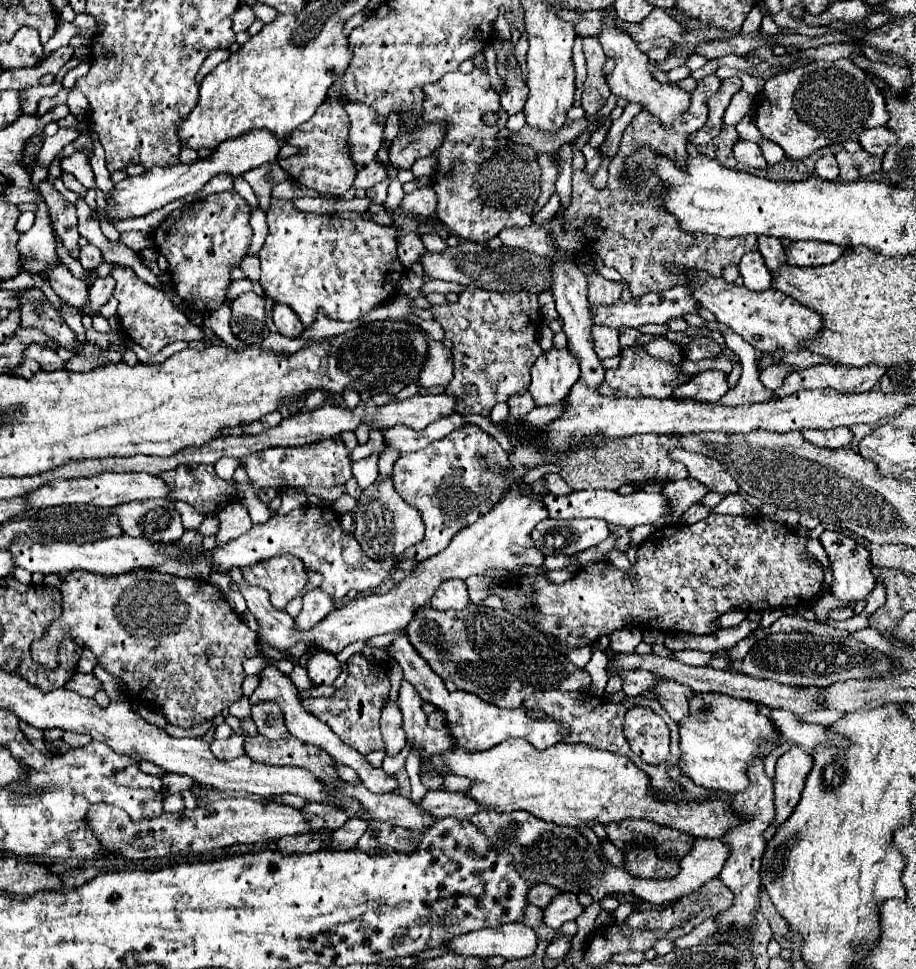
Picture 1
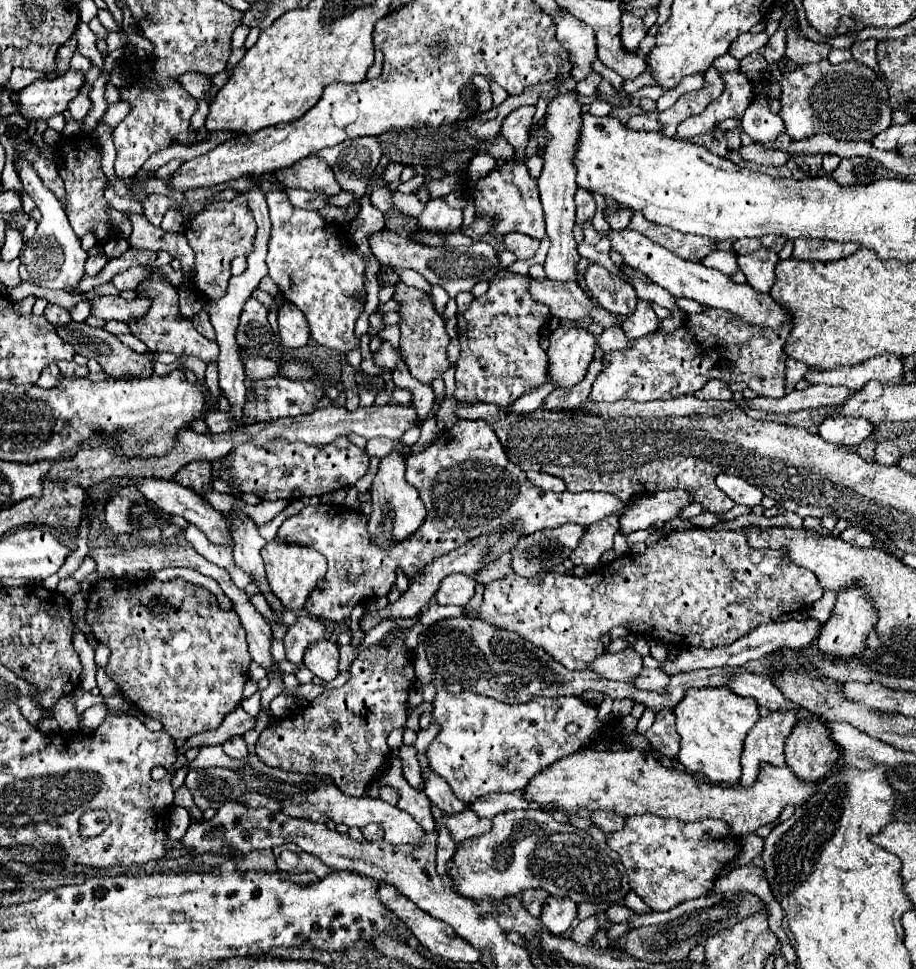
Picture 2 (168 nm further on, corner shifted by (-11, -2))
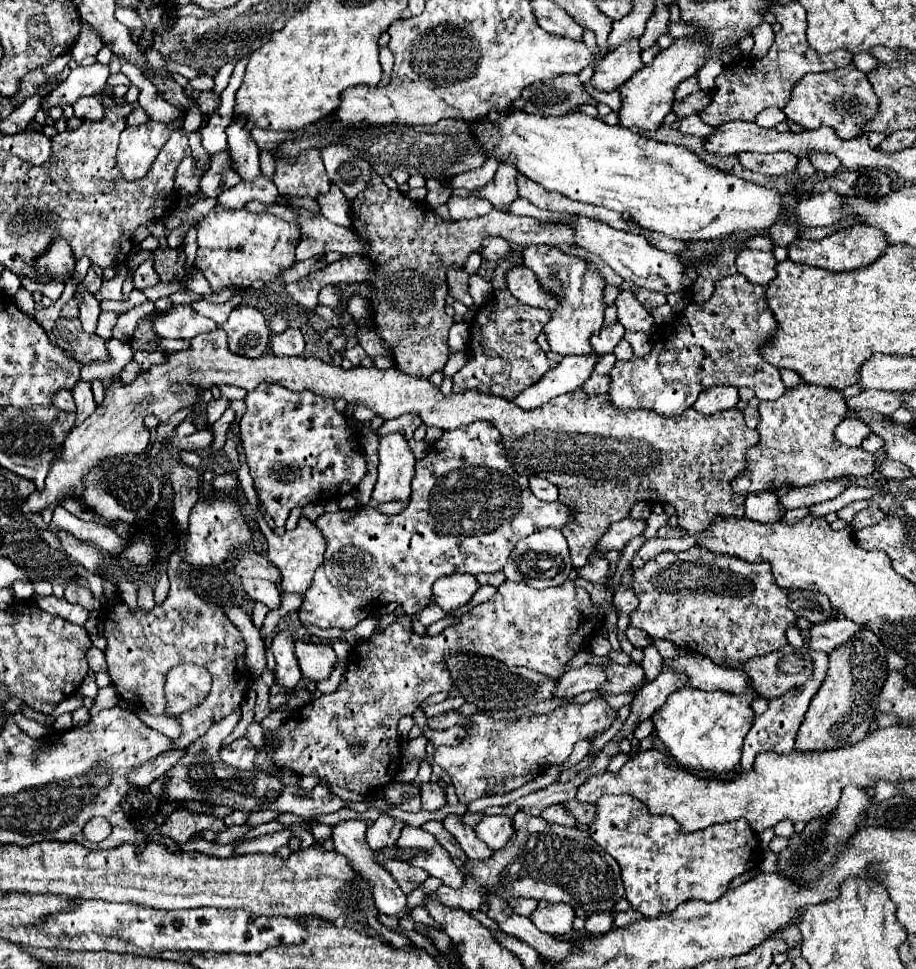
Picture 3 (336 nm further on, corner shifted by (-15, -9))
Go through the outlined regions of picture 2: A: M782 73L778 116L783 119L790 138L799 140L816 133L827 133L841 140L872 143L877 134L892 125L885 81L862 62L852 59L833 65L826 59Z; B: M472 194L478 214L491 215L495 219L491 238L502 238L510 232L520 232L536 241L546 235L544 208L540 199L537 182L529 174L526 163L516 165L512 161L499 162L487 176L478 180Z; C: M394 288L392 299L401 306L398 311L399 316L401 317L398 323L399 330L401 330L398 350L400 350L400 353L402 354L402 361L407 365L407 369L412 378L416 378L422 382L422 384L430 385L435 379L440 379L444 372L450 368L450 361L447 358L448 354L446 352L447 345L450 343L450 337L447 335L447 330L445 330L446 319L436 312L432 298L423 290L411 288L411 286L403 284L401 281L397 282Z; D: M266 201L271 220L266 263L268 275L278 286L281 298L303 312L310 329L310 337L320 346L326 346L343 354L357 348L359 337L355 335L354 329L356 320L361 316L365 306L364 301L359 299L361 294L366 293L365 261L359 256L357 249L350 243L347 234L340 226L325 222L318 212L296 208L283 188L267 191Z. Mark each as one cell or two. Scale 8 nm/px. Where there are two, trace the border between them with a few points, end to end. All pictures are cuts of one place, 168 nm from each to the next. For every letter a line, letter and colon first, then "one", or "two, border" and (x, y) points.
A: one
B: one
C: one
D: one

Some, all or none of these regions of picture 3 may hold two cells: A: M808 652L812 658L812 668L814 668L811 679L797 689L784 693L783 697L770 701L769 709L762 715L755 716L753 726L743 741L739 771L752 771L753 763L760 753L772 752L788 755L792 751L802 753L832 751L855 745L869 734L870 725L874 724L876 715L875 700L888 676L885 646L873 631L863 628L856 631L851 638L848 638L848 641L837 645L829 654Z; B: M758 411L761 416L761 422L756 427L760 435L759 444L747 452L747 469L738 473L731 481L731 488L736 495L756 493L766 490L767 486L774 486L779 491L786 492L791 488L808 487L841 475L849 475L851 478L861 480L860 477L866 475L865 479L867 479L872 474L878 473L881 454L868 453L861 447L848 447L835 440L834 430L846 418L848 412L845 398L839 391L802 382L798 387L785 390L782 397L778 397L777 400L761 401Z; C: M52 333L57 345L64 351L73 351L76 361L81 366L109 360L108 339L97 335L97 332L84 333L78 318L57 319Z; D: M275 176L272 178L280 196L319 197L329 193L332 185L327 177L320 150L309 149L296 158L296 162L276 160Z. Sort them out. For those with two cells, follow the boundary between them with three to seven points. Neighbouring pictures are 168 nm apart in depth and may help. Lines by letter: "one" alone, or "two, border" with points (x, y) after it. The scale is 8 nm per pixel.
A: two, border (828, 654), (825, 676), (810, 700), (798, 726), (794, 739), (794, 750)
B: one
C: one
D: one

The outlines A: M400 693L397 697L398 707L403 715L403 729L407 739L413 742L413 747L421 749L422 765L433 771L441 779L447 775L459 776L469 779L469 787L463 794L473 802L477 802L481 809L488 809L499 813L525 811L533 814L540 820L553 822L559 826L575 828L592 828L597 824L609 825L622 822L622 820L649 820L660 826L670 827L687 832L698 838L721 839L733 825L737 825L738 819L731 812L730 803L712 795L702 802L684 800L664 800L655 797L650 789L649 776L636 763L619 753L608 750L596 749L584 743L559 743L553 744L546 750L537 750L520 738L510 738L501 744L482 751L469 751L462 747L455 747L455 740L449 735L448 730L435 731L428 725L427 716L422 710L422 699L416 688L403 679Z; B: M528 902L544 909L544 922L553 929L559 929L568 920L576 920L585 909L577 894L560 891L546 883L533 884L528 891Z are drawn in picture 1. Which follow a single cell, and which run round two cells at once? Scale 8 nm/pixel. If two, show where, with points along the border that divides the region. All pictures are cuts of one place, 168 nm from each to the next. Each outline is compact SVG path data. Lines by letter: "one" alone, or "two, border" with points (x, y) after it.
A: two, border (454, 747), (426, 756), (422, 760)
B: two, border (561, 891), (553, 900), (544, 909)

